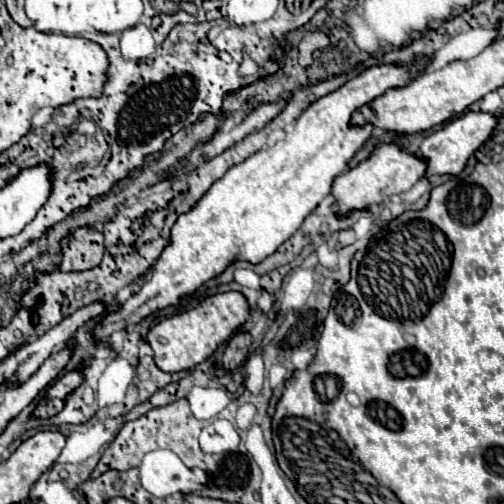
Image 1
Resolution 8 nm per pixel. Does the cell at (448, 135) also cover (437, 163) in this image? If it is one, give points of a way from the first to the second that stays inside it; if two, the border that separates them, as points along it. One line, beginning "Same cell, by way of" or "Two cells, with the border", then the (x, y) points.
Same cell, by way of (444, 138)

